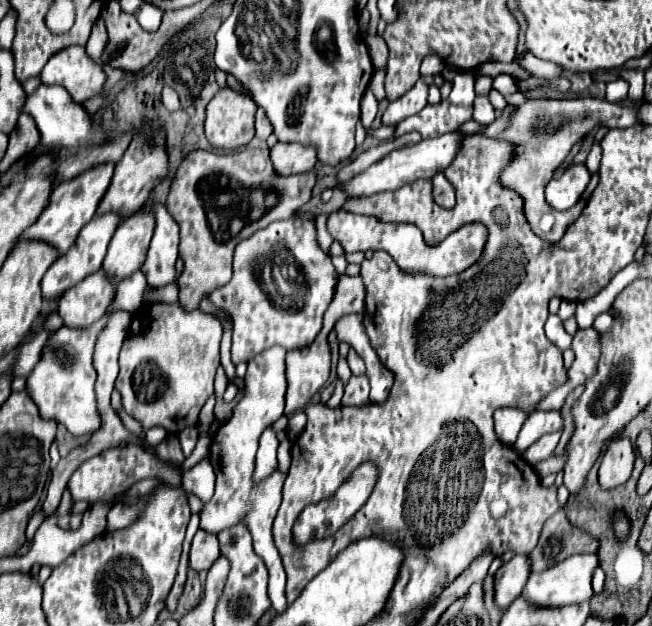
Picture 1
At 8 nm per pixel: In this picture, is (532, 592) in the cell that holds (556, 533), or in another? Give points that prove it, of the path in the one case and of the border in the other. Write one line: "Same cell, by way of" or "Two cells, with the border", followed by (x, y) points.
Two cells, with the border (531, 571), (543, 572), (574, 554), (597, 553)

